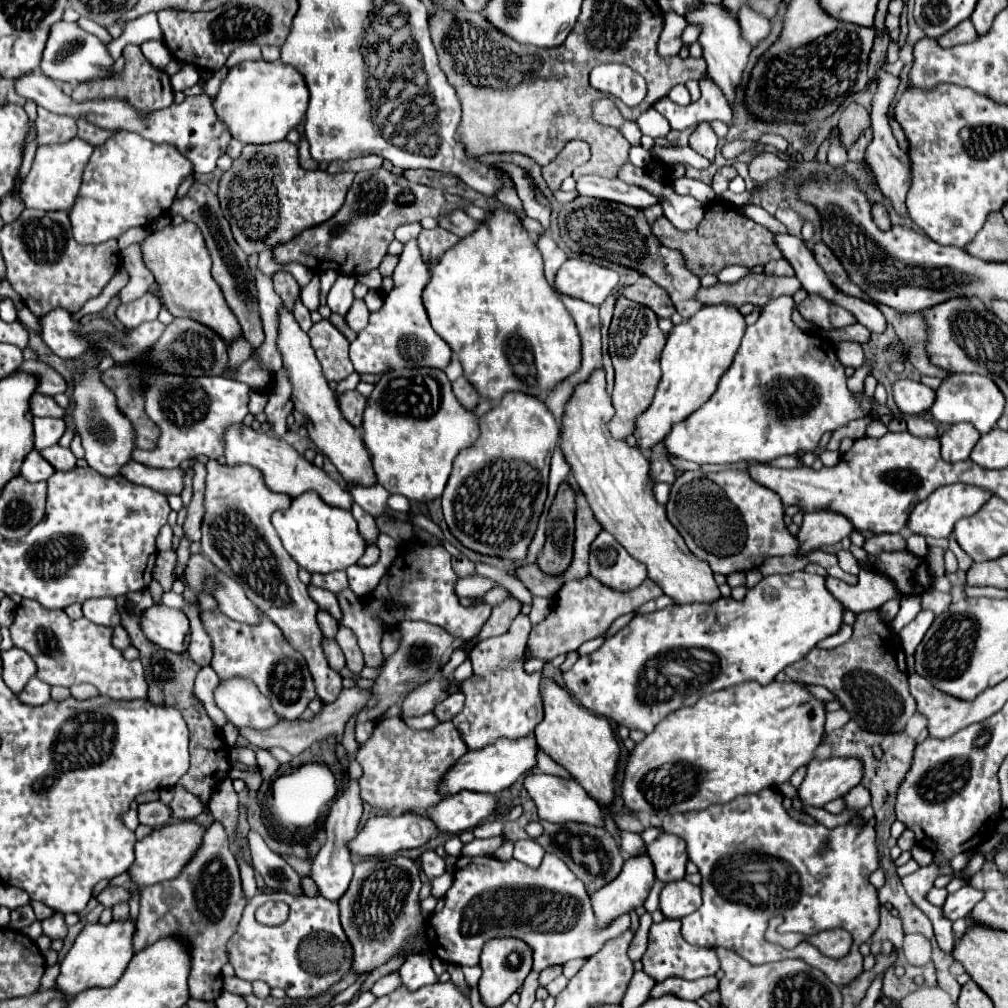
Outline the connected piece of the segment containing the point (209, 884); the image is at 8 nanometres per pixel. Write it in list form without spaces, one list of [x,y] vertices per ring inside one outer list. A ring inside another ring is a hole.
[[[219,822],[207,828],[203,846],[185,866],[179,878],[159,882],[151,888],[141,890],[141,908],[137,916],[135,950],[143,950],[165,936],[181,936],[191,944],[193,968],[189,976],[191,998],[213,1002],[223,990],[221,966],[229,962],[227,940],[235,934],[241,920],[243,908],[247,906],[247,896],[241,888],[239,866],[233,858],[227,842],[227,834]]]

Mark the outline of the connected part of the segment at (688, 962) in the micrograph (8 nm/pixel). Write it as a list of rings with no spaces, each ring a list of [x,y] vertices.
[[[663,920],[661,924],[653,924],[649,928],[649,946],[641,958],[645,974],[649,974],[655,982],[663,982],[671,976],[683,980],[697,980],[703,976],[711,976],[719,970],[719,960],[713,948],[699,948],[683,940],[681,936],[681,922],[679,920]]]

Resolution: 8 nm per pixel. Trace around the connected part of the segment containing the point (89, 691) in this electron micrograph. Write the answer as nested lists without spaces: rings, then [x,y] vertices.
[[[77,684],[75,688],[69,688],[71,690],[71,696],[77,698],[77,700],[87,700],[87,698],[93,698],[97,696],[99,692],[95,688],[91,688],[89,684]]]

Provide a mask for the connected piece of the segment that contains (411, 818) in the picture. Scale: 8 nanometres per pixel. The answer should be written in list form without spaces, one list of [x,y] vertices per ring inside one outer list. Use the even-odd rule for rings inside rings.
[[[401,814],[401,816],[375,816],[369,818],[363,830],[357,834],[355,840],[349,842],[349,850],[363,856],[363,858],[383,858],[391,856],[399,850],[409,850],[409,848],[419,848],[427,844],[431,838],[439,836],[441,832],[435,828],[435,822],[429,816],[419,816],[419,814]]]

